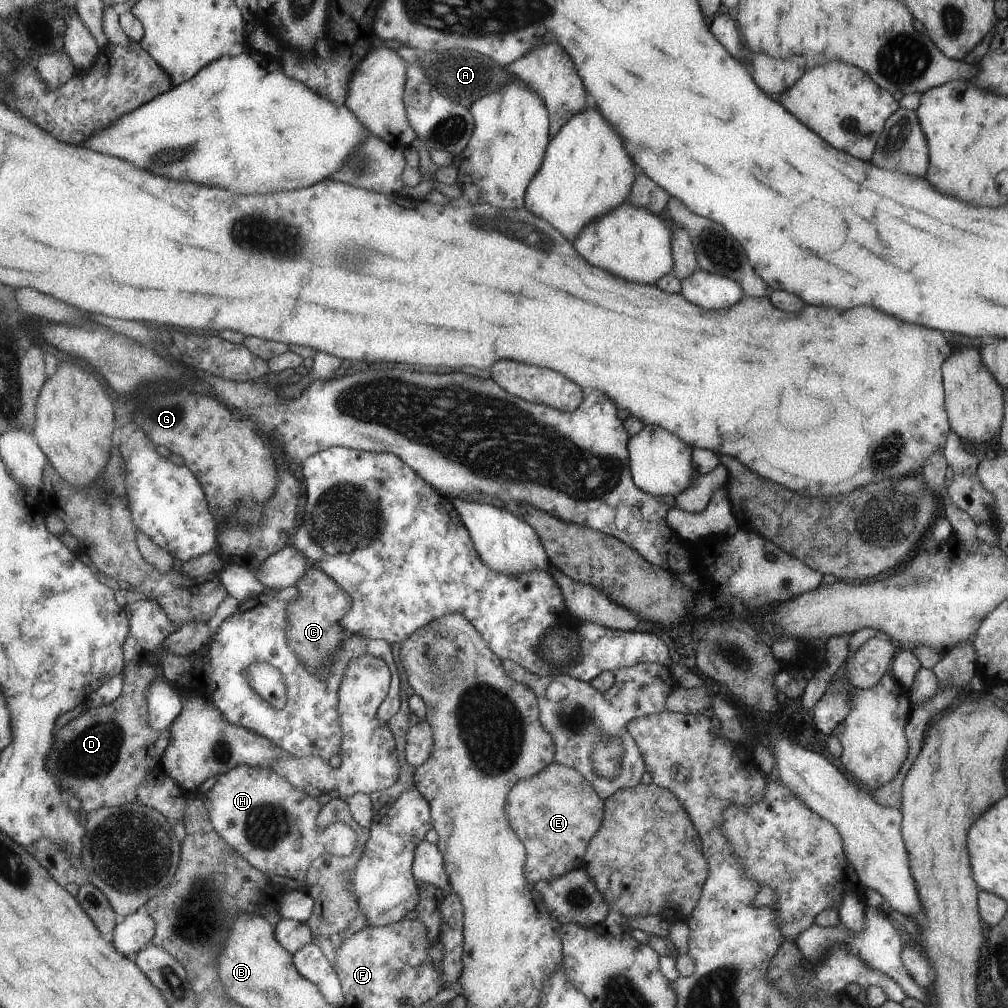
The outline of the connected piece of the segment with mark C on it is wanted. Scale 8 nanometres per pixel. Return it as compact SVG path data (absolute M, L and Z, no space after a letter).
M306 568L294 586L297 588L298 598L285 602L287 604L285 640L287 640L289 648L295 652L295 656L305 664L307 672L315 674L317 678L325 678L327 662L333 658L337 648L341 648L341 644L345 644L345 638L353 636L353 634L345 632L345 628L341 626L341 618L352 607L352 598L336 581L331 580L317 568Z

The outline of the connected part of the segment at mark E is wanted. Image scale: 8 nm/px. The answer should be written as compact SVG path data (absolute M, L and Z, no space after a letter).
M555 762L549 763L536 775L519 780L511 792L508 792L506 809L509 812L508 823L527 849L524 875L529 884L548 881L583 866L584 852L604 818L604 800L601 800L592 784L576 769Z

